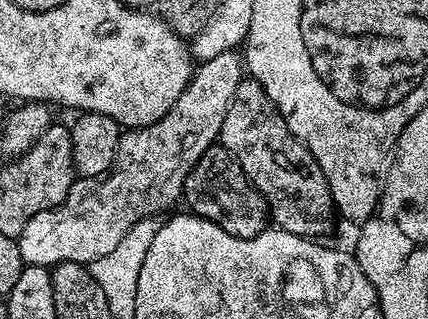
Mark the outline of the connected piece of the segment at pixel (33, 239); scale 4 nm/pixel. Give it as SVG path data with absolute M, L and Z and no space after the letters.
M229 50L220 56L212 56L212 60L202 62L195 69L190 83L186 85L186 91L180 96L180 100L176 100L176 104L172 104L172 108L160 120L156 120L147 126L130 128L119 137L118 140L118 156L109 174L105 175L101 180L96 178L78 178L72 184L72 188L68 192L68 196L62 201L61 206L54 206L50 210L44 212L36 212L36 216L32 216L32 220L28 220L28 224L24 224L24 228L18 234L17 241L20 250L20 256L23 263L28 266L45 266L53 268L59 262L81 262L83 264L91 264L101 257L106 257L120 240L124 239L125 233L138 221L151 216L161 215L161 210L166 210L174 201L182 198L182 189L184 188L184 180L188 176L188 172L196 164L196 160L200 160L200 156L204 156L204 152L208 152L208 148L215 145L222 137L222 129L224 128L224 116L228 116L228 108L232 104L232 96L236 96L236 88L242 83L244 77L244 58L241 53Z

